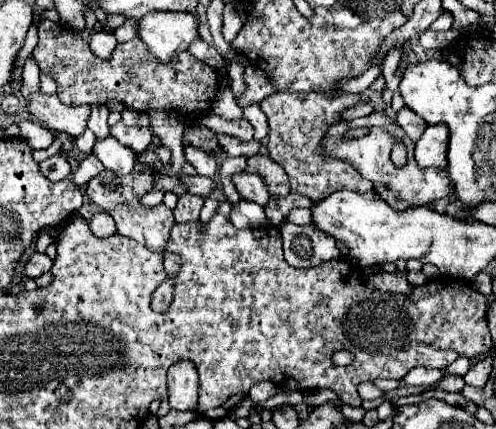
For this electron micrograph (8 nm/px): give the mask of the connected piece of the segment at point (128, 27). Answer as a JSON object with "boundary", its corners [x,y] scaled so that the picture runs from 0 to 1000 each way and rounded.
{"boundary":[[[256,44],[244,63],[232,68],[232,86],[236,86],[236,100],[248,100],[248,96],[264,96],[268,86],[280,82],[280,68],[276,68],[280,49],[264,49]]]}

